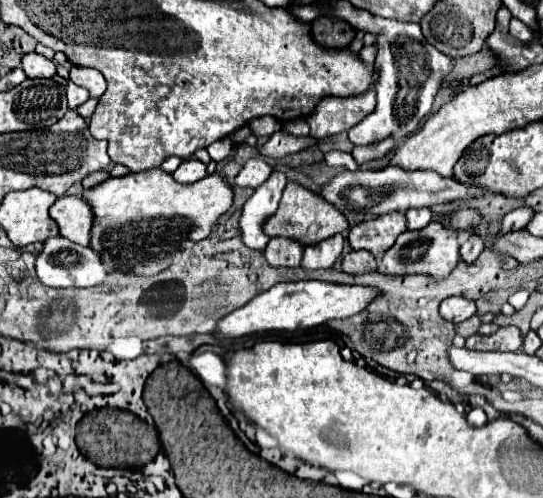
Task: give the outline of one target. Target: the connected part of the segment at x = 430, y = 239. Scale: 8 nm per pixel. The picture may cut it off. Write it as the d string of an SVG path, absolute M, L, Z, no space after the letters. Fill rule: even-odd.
M429 222L425 228L403 232L397 242L385 252L377 272L383 274L405 274L405 272L429 272L431 276L447 276L459 262L459 234L451 228L445 228L439 222Z

